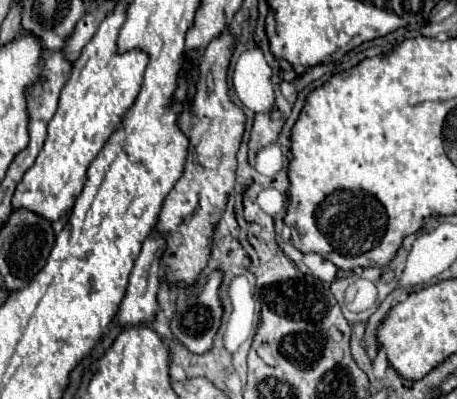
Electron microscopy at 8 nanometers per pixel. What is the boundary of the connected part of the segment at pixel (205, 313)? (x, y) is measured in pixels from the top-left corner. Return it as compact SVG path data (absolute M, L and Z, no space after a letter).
M221 269L211 271L203 289L201 289L201 293L189 295L187 297L187 309L183 313L177 309L171 323L169 323L173 339L177 339L193 355L203 355L213 347L213 339L219 331L221 317L223 317L223 307L221 307L221 301L219 301L219 287L223 283L223 277L225 277L225 273Z

